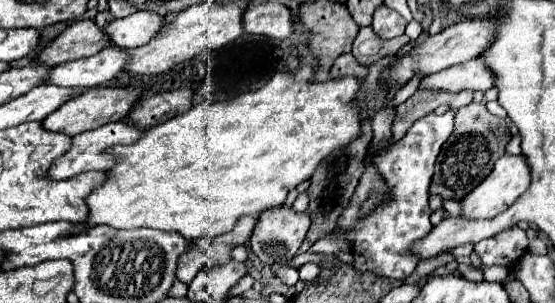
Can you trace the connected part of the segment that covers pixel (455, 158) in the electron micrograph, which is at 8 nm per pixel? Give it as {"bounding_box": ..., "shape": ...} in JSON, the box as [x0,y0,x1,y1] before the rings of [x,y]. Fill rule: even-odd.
{"bounding_box":[430,103,510,201],"shape":[[[470,103],[456,111],[454,133],[442,147],[442,155],[438,155],[436,173],[430,185],[432,195],[440,195],[442,199],[462,201],[474,187],[490,175],[494,163],[504,155],[506,143],[510,141],[510,133],[502,119],[488,113],[484,103]]]}

